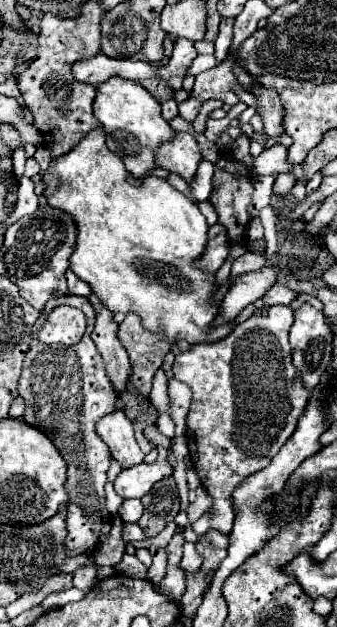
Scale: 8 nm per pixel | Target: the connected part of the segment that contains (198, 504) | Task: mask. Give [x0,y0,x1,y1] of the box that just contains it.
[187,485,213,523]

